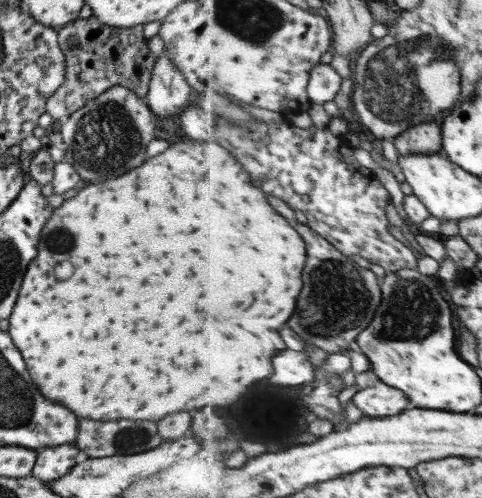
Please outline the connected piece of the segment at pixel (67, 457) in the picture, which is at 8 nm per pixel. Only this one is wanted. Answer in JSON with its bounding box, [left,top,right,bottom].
[31,444,81,482]

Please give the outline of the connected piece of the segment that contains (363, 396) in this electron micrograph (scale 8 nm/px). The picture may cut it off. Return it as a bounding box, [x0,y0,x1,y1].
[351,380,409,418]

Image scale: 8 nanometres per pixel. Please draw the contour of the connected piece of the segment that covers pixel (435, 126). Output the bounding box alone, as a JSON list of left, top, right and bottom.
[393,121,444,155]

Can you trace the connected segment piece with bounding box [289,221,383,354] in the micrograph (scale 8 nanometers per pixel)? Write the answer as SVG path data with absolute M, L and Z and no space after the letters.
M304 221L303 224L297 224L297 230L301 232L301 236L305 236L309 248L305 288L297 306L301 306L299 310L309 310L311 314L295 314L289 326L313 346L324 348L331 354L350 351L357 344L359 334L375 319L383 296L381 281L377 279L375 272L353 262L353 258L341 252L321 234L317 234L316 230L305 225Z

